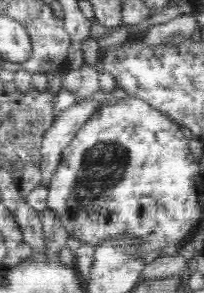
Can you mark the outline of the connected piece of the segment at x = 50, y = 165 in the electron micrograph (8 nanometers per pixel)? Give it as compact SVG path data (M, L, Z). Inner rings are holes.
M79 100L68 108L61 110L52 123L52 126L44 133L41 142L41 182L48 186L52 182L58 165L62 160L62 151L70 144L84 124L106 102L99 103L95 100Z

